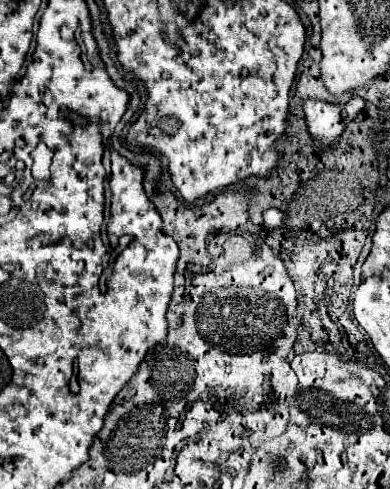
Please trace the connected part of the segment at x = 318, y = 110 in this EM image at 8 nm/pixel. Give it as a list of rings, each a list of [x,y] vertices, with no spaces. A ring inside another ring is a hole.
[[[353,96],[347,104],[331,104],[319,98],[307,98],[303,102],[307,128],[321,146],[333,144],[333,140],[345,130],[345,122],[353,120],[363,106],[365,100],[359,96]]]

